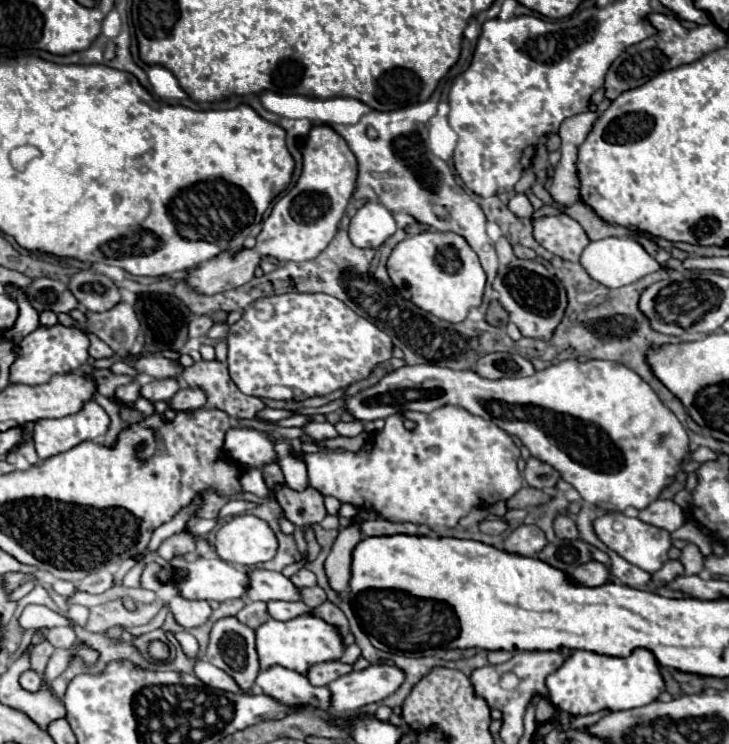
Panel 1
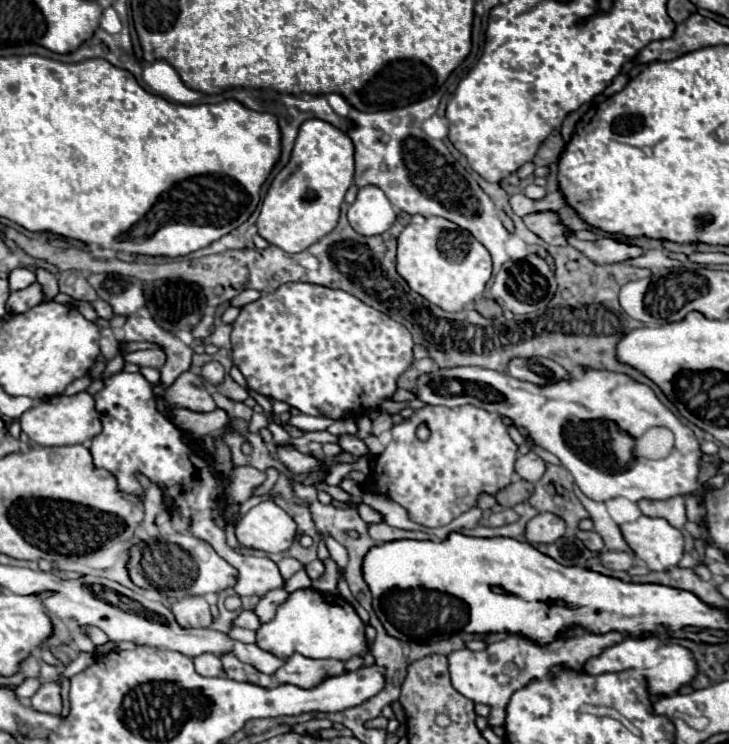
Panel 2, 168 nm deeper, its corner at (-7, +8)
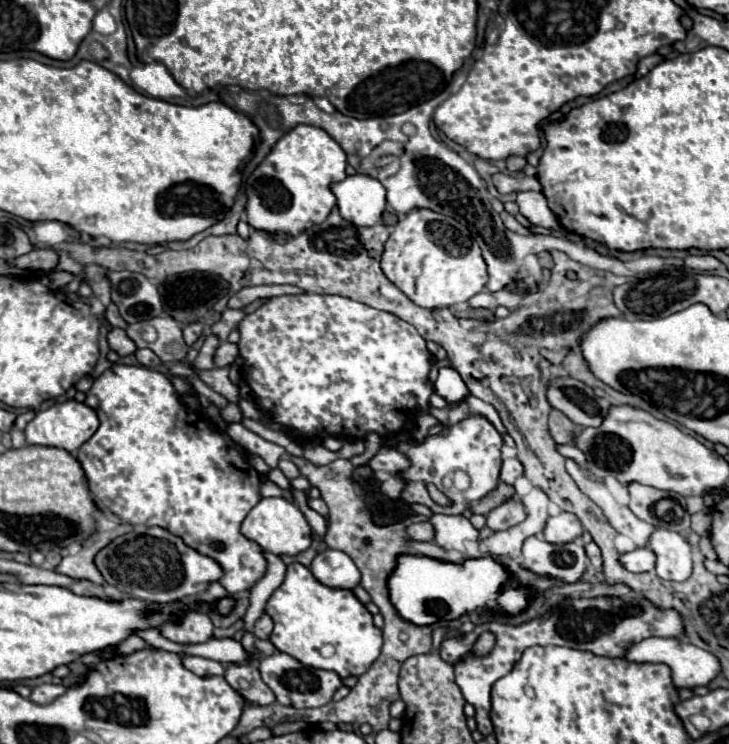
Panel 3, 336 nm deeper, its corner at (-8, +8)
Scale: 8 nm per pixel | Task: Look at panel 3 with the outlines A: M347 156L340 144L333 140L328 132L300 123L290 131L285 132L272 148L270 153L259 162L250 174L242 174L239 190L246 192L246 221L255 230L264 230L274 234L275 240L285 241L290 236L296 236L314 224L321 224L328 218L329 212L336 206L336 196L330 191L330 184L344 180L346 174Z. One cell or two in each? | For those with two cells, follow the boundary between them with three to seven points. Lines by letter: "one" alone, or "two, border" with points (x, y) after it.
A: one

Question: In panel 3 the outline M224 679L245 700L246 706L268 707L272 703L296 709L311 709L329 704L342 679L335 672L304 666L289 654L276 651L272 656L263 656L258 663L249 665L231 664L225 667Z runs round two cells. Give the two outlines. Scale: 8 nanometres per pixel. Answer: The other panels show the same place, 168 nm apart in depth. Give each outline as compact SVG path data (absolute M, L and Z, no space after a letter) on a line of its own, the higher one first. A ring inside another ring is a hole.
M276 651L272 656L261 657L256 667L260 671L261 679L274 692L276 702L285 707L316 711L315 708L322 706L324 709L333 700L336 690L343 686L342 679L335 672L304 666L296 658L283 652Z
M231 664L225 667L224 679L245 700L246 706L268 707L276 696L260 677L256 664Z

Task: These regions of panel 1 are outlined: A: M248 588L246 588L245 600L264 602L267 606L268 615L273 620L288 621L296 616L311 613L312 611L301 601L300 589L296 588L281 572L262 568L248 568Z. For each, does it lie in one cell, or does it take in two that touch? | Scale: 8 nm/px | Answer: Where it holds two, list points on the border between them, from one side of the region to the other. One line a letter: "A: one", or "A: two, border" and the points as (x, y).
A: two, border (300, 600), (270, 599), (264, 602)

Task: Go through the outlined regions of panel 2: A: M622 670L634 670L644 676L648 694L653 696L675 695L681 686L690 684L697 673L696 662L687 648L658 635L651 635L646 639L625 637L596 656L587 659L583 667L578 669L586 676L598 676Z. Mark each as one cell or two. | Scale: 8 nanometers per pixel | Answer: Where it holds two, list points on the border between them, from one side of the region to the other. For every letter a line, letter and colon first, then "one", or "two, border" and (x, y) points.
A: one

